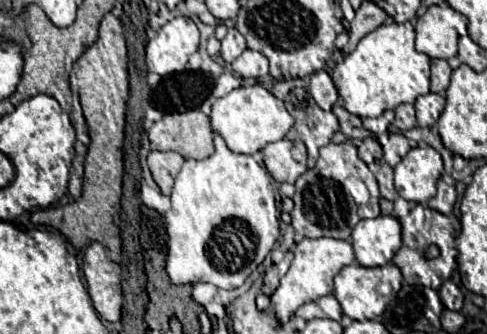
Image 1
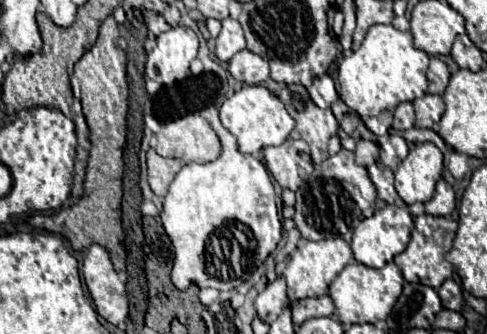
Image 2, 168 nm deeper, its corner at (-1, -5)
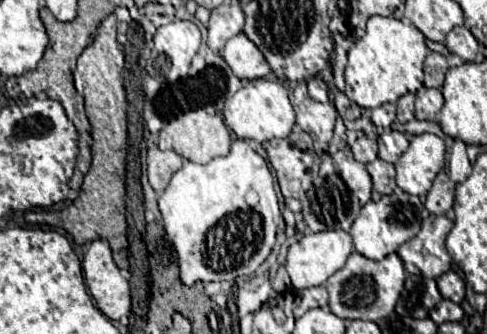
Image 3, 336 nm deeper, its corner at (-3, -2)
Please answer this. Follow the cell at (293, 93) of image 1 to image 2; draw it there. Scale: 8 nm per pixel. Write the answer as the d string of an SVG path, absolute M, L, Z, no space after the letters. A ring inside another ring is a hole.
M285 85L279 93L279 99L287 107L289 115L295 119L295 129L291 137L309 143L315 165L327 159L327 143L339 129L331 108L319 109L309 99L309 93L303 85Z

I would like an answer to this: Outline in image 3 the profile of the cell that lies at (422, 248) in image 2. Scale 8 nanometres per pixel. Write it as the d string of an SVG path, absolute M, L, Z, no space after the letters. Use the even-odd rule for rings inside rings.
M435 216L423 220L419 234L405 242L397 254L409 274L423 274L427 278L439 278L451 270L451 256L445 250L445 238L451 232L453 222L447 216Z

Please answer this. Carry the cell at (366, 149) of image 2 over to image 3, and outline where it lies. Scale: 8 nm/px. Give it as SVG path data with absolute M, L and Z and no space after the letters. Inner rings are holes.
M359 134L357 142L351 146L353 154L355 154L355 160L363 162L363 164L369 164L371 160L377 158L377 142L367 138L365 134Z

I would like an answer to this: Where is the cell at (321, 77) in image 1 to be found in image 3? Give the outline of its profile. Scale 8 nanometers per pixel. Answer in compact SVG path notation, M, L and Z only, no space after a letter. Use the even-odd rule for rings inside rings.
M313 76L309 82L309 96L317 102L329 102L329 90L327 90L327 84L323 82L321 76Z

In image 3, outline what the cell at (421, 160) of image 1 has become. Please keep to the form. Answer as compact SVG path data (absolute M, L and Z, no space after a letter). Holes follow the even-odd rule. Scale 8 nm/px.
M435 134L411 138L409 148L395 164L397 186L413 196L425 196L445 166L445 142Z

